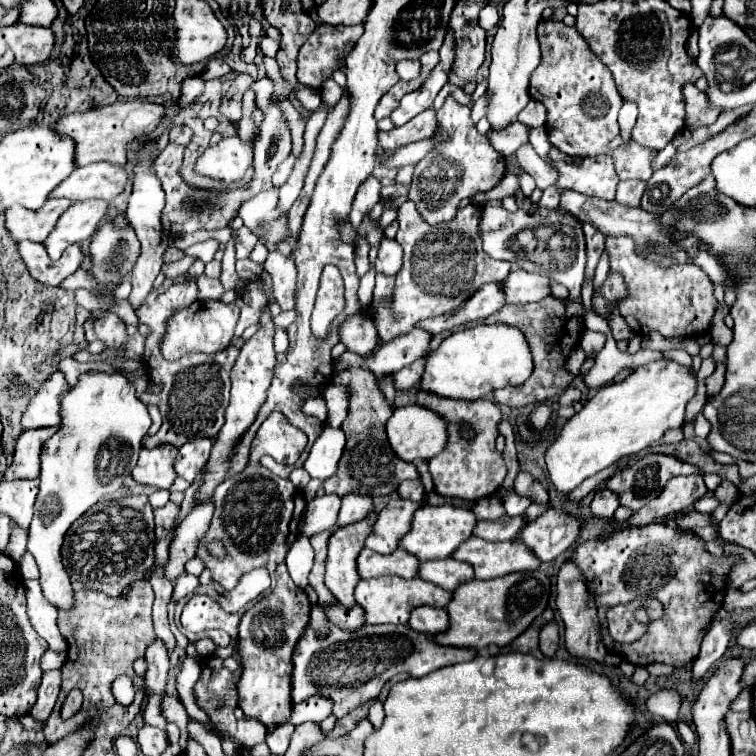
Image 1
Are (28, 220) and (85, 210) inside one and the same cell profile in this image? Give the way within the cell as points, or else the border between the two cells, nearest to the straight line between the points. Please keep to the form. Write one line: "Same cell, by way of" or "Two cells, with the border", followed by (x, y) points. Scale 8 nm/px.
Two cells, with the border (43, 243), (56, 228), (60, 217), (72, 206), (72, 202)

